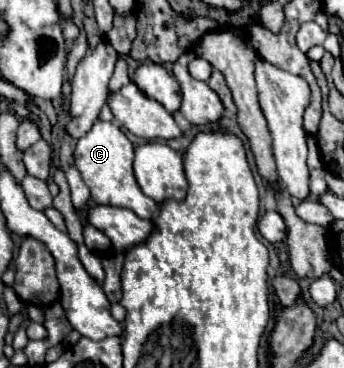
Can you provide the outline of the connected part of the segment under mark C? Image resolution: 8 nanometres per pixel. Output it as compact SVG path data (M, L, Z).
M97 119L93 127L87 131L87 135L81 137L75 147L75 165L81 171L81 177L85 185L89 187L91 199L95 203L127 207L137 217L151 219L157 203L151 197L143 195L143 191L139 189L135 175L133 175L133 157L135 157L133 143L125 137L121 127L113 121Z

